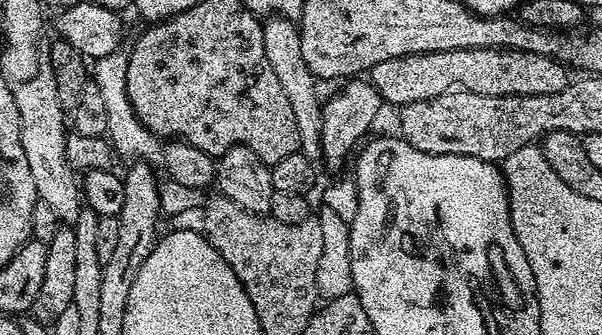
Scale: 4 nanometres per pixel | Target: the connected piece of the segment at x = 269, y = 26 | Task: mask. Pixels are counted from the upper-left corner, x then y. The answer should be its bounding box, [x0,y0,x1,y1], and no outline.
[262,16,322,159]

